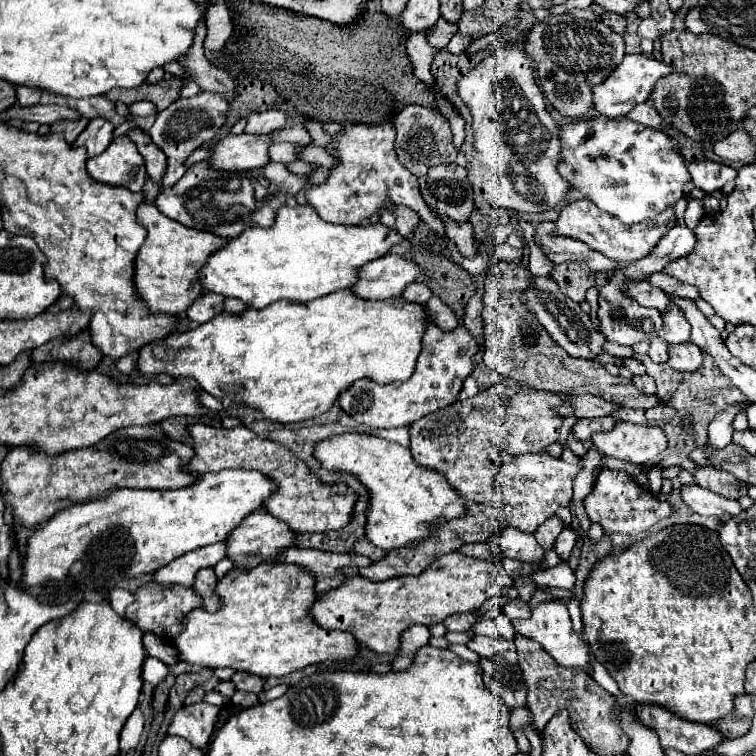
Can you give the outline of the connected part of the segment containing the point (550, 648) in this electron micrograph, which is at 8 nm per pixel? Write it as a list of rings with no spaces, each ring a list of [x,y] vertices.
[[[555,601],[555,603],[541,603],[539,607],[533,609],[533,615],[531,619],[527,621],[515,621],[515,631],[529,637],[529,639],[535,639],[559,665],[565,665],[565,667],[581,667],[581,669],[589,669],[589,647],[587,643],[581,641],[579,635],[575,635],[571,631],[571,619],[569,619],[569,611],[563,603]]]

